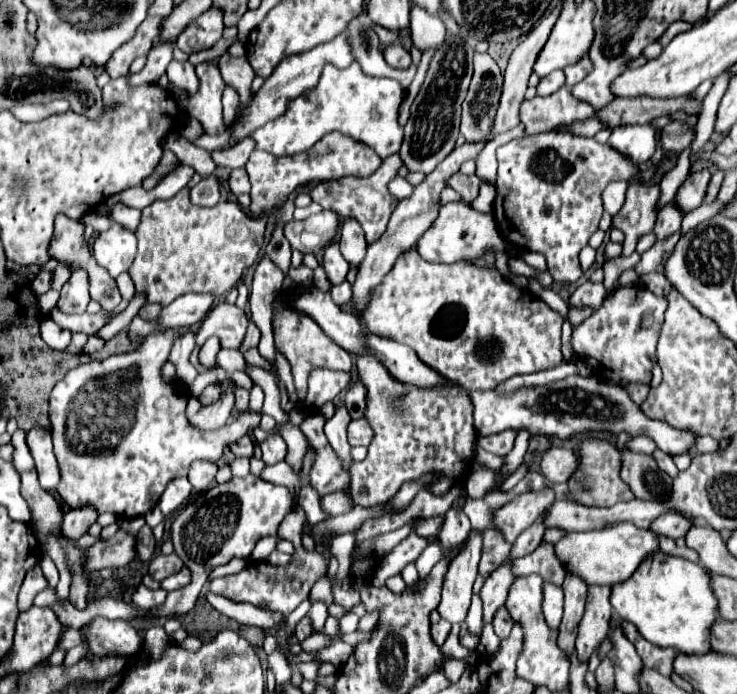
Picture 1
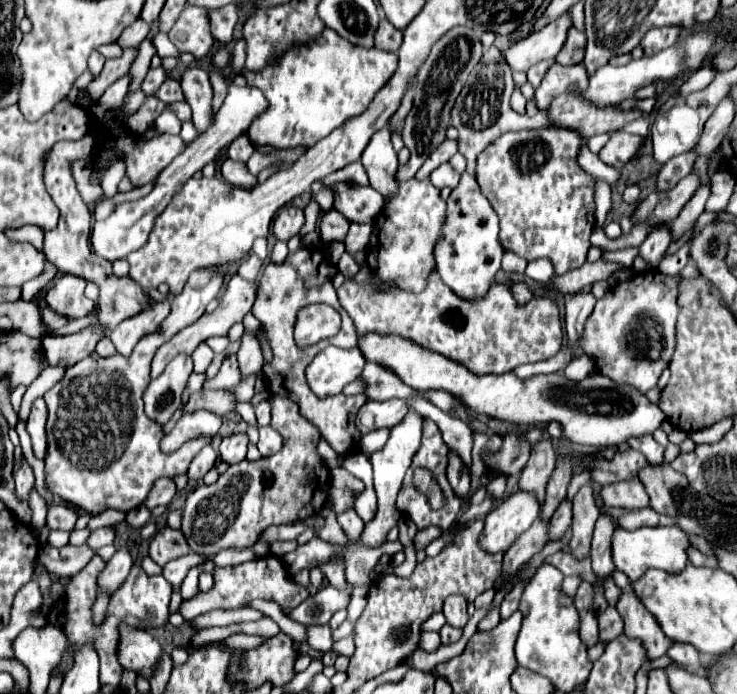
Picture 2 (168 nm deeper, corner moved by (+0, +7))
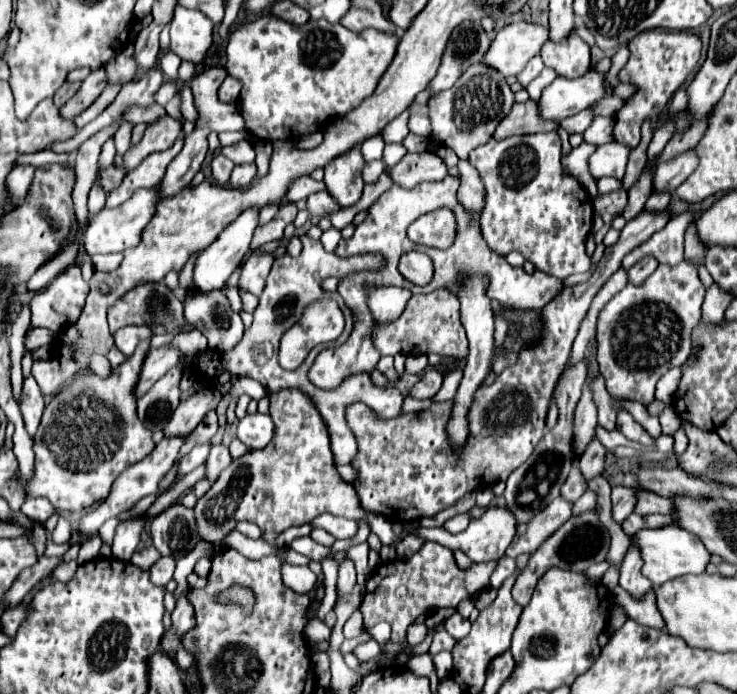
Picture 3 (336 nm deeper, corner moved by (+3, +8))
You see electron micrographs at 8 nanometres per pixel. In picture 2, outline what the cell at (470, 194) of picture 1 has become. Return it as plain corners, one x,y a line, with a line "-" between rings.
443,163
441,167
437,167
433,173
431,173
431,183
437,187
437,189
443,189
443,187
457,187
461,179
461,173
457,173
449,163

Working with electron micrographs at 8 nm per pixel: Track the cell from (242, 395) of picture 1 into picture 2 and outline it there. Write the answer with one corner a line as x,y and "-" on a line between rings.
229,355
223,361
219,373
213,379
207,379
203,387
205,389
233,389
239,381
241,381
241,371
239,371
239,365
237,365
237,357

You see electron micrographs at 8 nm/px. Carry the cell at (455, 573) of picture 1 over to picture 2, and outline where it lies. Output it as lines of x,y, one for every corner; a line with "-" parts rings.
451,595
443,603
443,613
447,617
447,623
453,627
465,627
469,621
467,615
467,599
463,595

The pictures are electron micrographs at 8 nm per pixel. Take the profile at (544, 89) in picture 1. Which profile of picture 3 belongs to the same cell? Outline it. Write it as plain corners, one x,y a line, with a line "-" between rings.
534,56
534,58
528,62
528,66
518,74
518,82
520,82
522,86
528,86
544,68
546,68
546,66
544,66
542,58
540,58
540,56

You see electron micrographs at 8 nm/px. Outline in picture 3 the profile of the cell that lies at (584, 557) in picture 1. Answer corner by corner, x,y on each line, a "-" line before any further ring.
668,524
662,528
644,528
634,534
634,540
638,542
644,558
642,574
652,582
654,588
660,588
664,582
686,574
704,574
710,562
710,552
706,550
706,546
702,546
700,538
676,524

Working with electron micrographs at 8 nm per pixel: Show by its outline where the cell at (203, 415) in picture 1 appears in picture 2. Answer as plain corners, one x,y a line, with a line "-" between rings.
193,411
193,413
183,413
177,425
169,435
163,437
161,447
163,451
175,451
175,447
181,447
181,443
197,437
197,435
211,435
215,437
221,427
221,417
215,415
213,411

